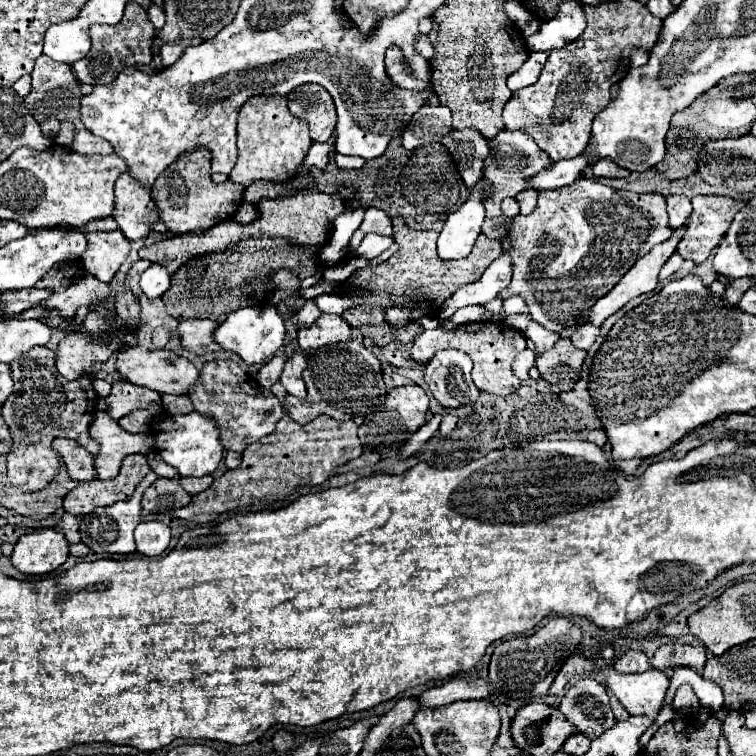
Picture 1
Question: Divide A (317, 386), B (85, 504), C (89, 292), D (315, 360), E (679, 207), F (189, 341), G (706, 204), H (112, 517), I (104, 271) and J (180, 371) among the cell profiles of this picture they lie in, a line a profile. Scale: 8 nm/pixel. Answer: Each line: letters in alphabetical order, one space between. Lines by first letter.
A D
B
C
E
F
G
H
I
J

